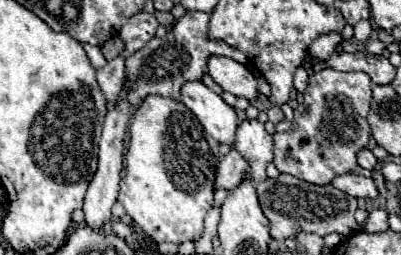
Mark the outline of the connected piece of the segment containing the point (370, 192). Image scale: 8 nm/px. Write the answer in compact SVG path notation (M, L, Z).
M347 173L347 175L341 175L333 181L333 185L353 197L363 197L363 199L375 199L379 195L375 183L371 177L365 177L365 175L353 175L353 173Z

